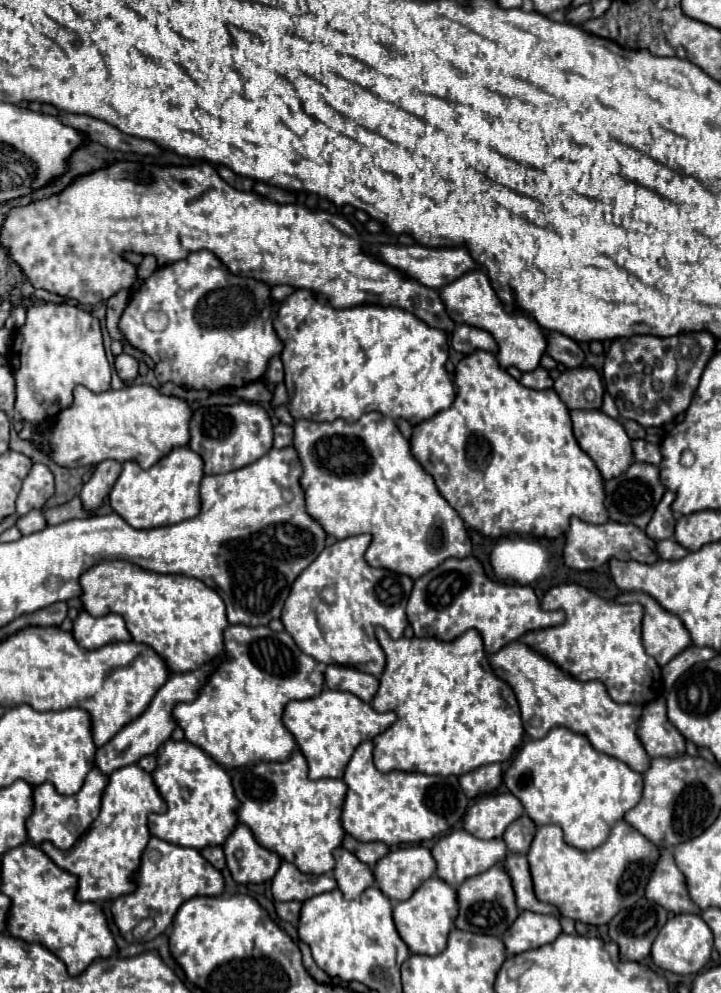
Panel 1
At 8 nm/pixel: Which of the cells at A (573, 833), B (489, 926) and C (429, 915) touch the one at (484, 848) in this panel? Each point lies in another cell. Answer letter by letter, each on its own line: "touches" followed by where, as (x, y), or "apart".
A: apart
B: touches (478, 873)
C: touches (445, 881)

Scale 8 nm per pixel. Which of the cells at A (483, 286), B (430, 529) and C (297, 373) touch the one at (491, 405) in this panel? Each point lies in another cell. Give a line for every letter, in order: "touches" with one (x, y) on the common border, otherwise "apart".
A: touches (499, 363)
B: touches (436, 485)
C: touches (443, 409)

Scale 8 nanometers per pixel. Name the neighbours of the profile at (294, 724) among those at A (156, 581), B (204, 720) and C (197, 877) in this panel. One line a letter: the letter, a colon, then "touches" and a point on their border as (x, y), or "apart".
A: apart
B: touches (283, 713)
C: apart

